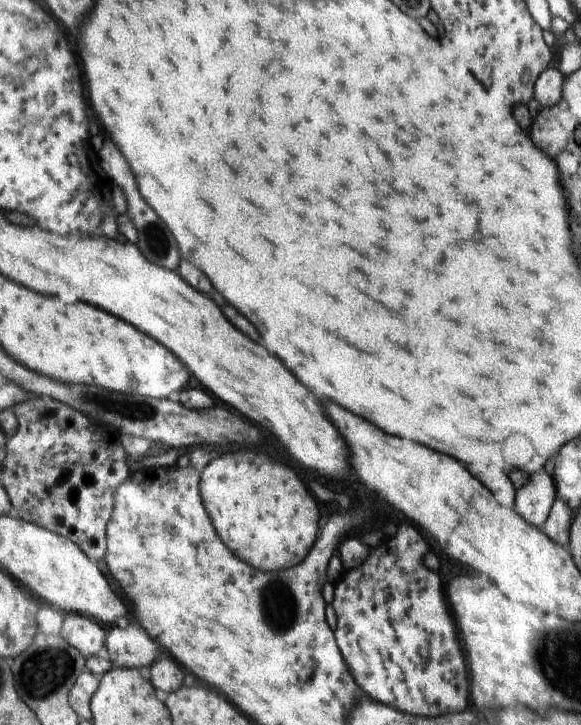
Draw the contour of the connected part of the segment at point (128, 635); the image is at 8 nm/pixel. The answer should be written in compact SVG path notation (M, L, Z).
M138 620L132 624L113 625L108 631L104 654L114 667L137 668L146 672L156 660L158 646L138 624Z

